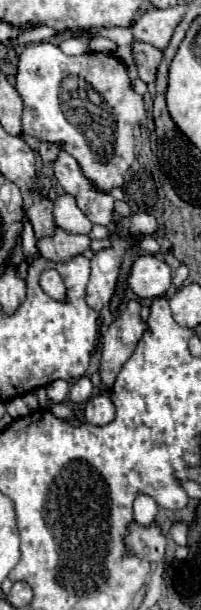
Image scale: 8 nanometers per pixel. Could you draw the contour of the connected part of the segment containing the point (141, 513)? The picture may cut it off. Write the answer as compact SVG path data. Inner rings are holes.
M138 496L134 500L134 520L140 526L150 526L156 520L156 512L158 512L158 504L150 498L150 496Z

